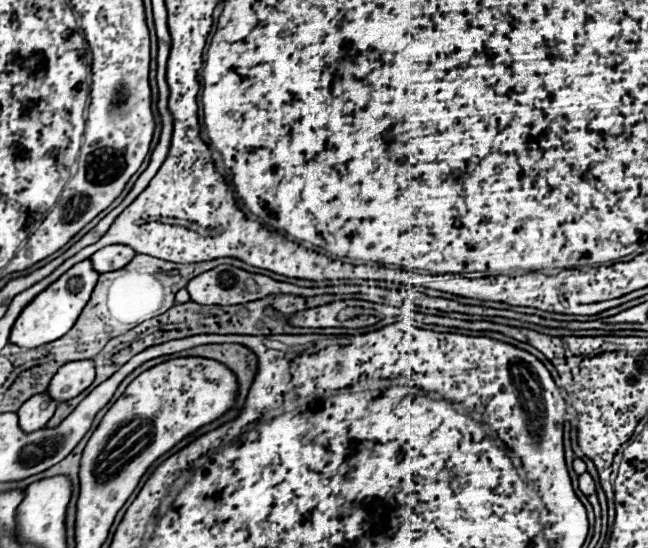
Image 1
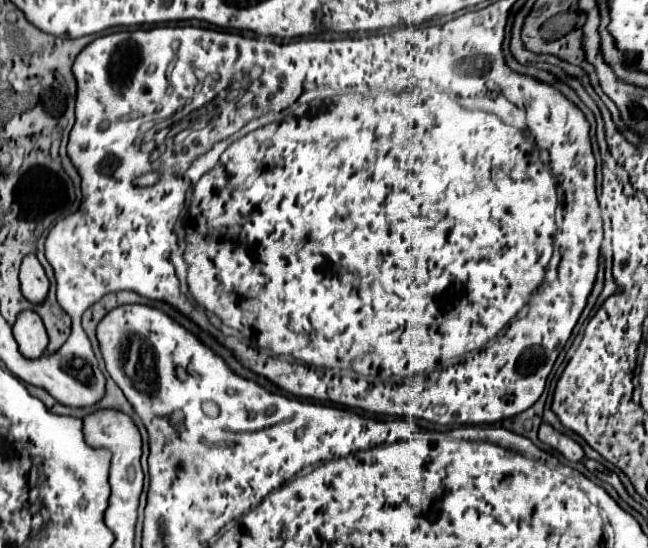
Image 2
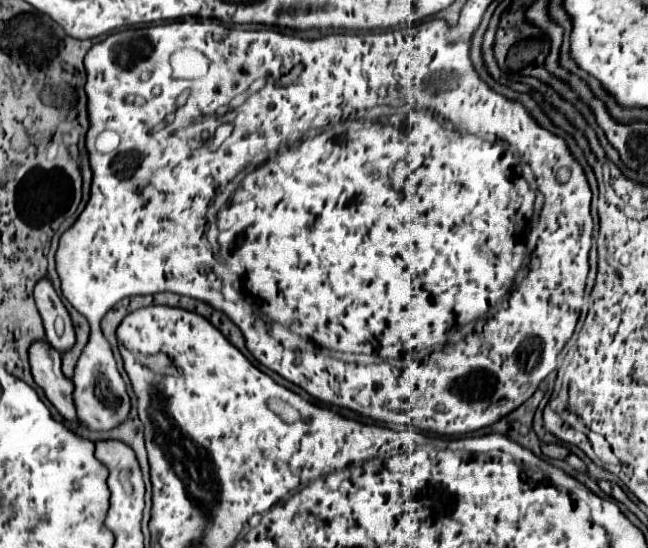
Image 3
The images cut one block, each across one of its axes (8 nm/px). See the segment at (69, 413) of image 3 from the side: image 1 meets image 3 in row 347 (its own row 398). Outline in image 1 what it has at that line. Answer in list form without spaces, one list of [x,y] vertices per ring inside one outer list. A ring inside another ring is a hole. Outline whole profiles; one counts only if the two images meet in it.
[[[36,394],[34,398],[26,400],[24,406],[18,410],[20,430],[22,432],[36,432],[40,428],[46,428],[56,406],[58,404],[48,394]]]

